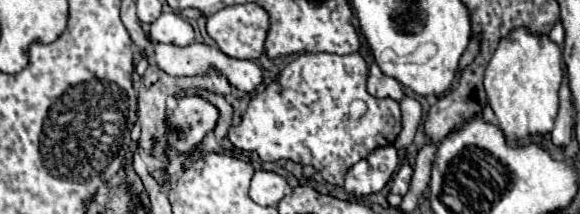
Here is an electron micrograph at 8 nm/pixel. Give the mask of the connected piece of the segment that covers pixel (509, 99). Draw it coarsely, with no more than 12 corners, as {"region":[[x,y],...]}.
{"region":[[510,30],[484,88],[508,142],[558,114],[562,50]]}

